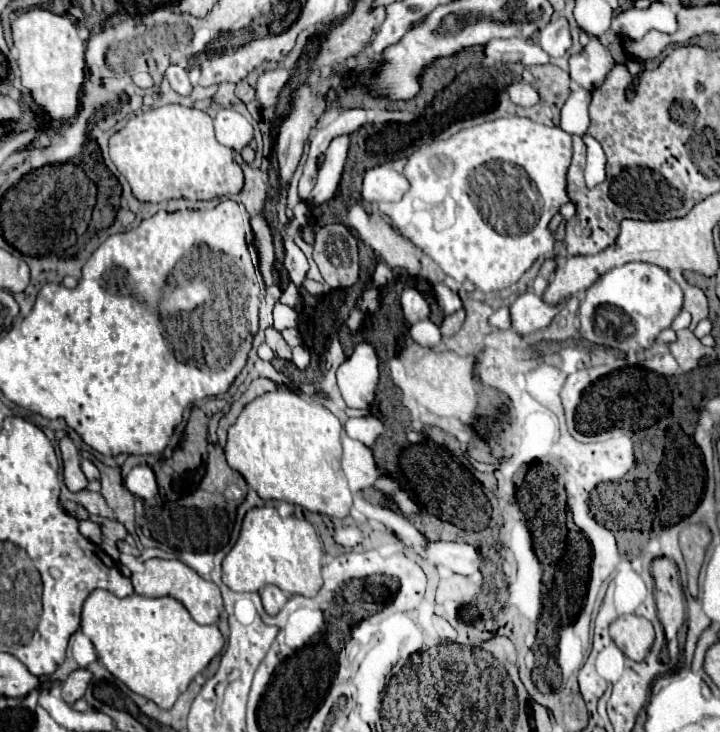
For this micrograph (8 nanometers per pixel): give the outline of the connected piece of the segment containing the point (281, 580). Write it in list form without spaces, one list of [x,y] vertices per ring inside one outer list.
[[[258,506],[258,508],[252,508],[246,512],[246,516],[242,520],[240,536],[238,536],[234,548],[222,560],[222,582],[228,588],[232,588],[234,592],[258,592],[266,584],[274,584],[280,590],[288,592],[290,596],[294,596],[294,594],[316,596],[318,590],[322,588],[320,568],[322,568],[322,542],[320,542],[316,530],[312,528],[312,524],[306,520],[294,518],[294,516],[280,518],[274,506]]]

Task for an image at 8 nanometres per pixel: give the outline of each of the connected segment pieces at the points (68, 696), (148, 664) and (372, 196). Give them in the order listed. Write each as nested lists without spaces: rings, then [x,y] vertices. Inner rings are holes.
[[[74,670],[68,680],[62,684],[62,698],[68,704],[74,704],[76,700],[80,700],[86,692],[88,682],[92,680],[92,672],[90,670]]]
[[[94,590],[82,606],[82,632],[92,640],[98,660],[116,678],[120,678],[132,692],[156,702],[162,710],[170,710],[174,706],[176,698],[188,688],[192,678],[202,672],[224,646],[224,638],[216,624],[202,626],[194,622],[184,604],[172,596],[146,598],[140,594],[130,594],[126,598],[118,598],[106,590]]]
[[[390,164],[374,166],[364,176],[362,198],[366,202],[396,202],[408,190],[408,180]]]

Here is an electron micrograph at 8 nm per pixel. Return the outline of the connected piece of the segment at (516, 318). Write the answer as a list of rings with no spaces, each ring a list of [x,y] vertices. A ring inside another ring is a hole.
[[[534,292],[520,296],[514,304],[510,304],[510,310],[512,310],[512,328],[518,334],[532,334],[536,330],[542,330],[556,316],[556,306],[546,304]]]

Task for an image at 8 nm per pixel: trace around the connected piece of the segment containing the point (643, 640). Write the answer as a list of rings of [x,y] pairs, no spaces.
[[[630,614],[620,616],[610,624],[610,636],[628,658],[640,662],[644,660],[654,642],[654,628],[650,620]]]

